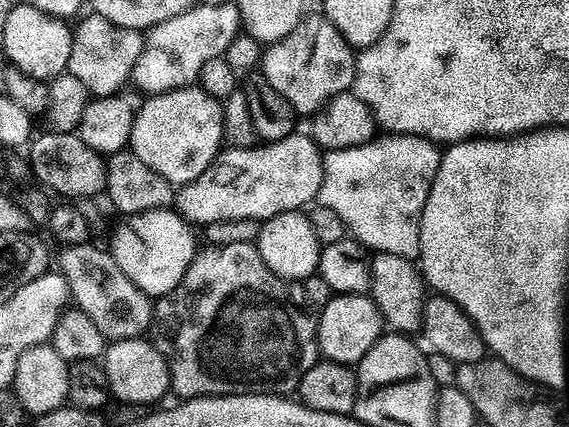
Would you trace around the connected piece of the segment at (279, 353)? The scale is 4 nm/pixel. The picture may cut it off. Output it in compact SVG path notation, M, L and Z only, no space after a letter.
M254 243L227 244L226 246L206 245L204 248L198 249L187 272L183 272L183 280L174 290L156 299L153 308L155 330L161 333L161 342L156 343L156 348L165 357L165 363L169 369L170 391L174 395L177 393L178 399L184 400L187 398L210 398L216 394L259 394L273 388L273 385L292 368L293 361L297 358L297 330L293 327L293 314L289 311L289 302L291 303L291 294L286 283L275 277L263 264Z

